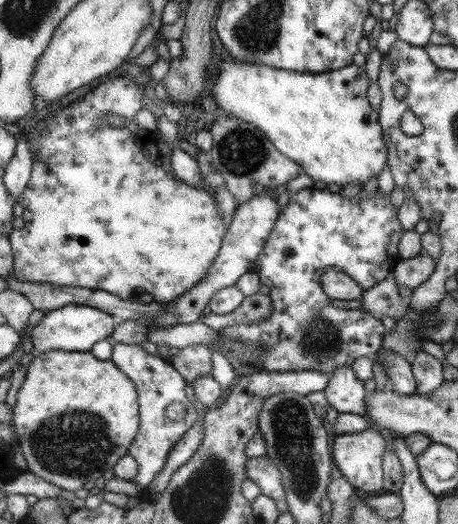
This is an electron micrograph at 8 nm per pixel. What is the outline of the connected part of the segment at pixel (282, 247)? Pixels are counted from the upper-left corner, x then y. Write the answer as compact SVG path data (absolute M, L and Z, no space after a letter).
M312 186L289 195L288 204L279 213L261 254L256 258L259 264L258 282L270 289L271 315L246 324L229 324L219 331L230 350L250 343L260 343L263 346L263 356L257 356L253 360L238 358L242 365L258 364L266 372L311 370L325 373L326 370L333 372L341 366L350 367L350 363L360 356L373 357L381 348L385 331L380 320L368 318L368 313L364 316L352 314L350 310L330 310L328 296L321 289L320 276L326 267L332 267L349 276L365 291L391 274L393 266L399 260L397 246L404 232L397 210L392 207L388 198L389 194L382 194L380 189L364 198L358 198L358 195L344 198L339 192L332 193L326 188L314 190Z

